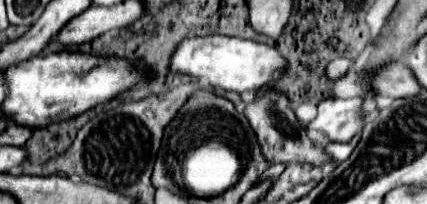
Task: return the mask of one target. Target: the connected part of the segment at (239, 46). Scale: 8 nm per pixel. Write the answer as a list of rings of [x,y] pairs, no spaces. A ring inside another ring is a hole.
[[[222,35],[188,37],[182,41],[182,45],[172,57],[172,71],[206,81],[212,89],[236,91],[236,93],[266,87],[272,83],[274,73],[282,75],[286,73],[286,69],[288,69],[288,61],[278,53],[276,47],[238,37],[222,37]]]

